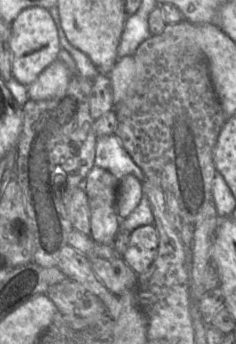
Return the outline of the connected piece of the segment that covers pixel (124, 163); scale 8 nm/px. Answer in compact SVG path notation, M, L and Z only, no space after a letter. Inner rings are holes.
M115 134L97 138L95 165L109 171L119 181L129 174L142 183L146 179Z

